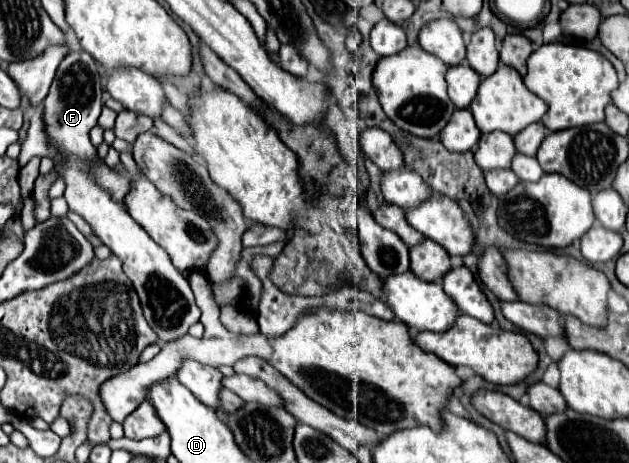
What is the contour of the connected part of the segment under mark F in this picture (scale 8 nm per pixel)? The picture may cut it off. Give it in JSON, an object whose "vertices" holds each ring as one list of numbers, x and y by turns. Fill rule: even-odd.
{"vertices":[[71,51,59,65,57,75,53,79,51,91,45,105,45,127,51,137,53,147,65,157,65,165,55,161,61,177,67,181,65,199,69,209,85,217,85,221,93,227,95,235,121,259,125,275,131,279,145,313,147,323,157,333,159,341,175,341,187,335,189,327,199,321,201,311,195,303,193,291,187,279,171,265,167,253,155,245,155,241,147,235,147,231,133,221,133,217,111,199,107,191,103,191,95,179,93,169,97,165,97,149,91,145,89,131,97,125,97,119,103,109,103,89,97,61,87,51],[91,73,91,75,89,75],[91,77,91,79,89,79]]}

